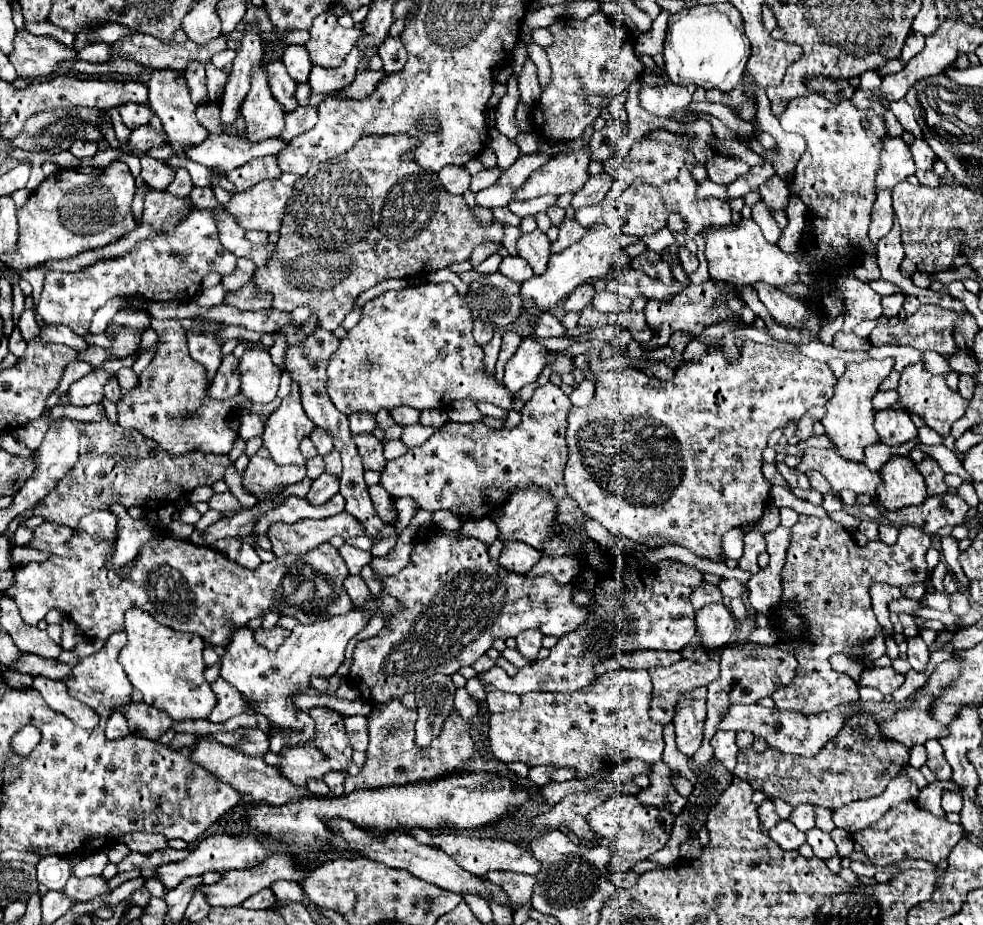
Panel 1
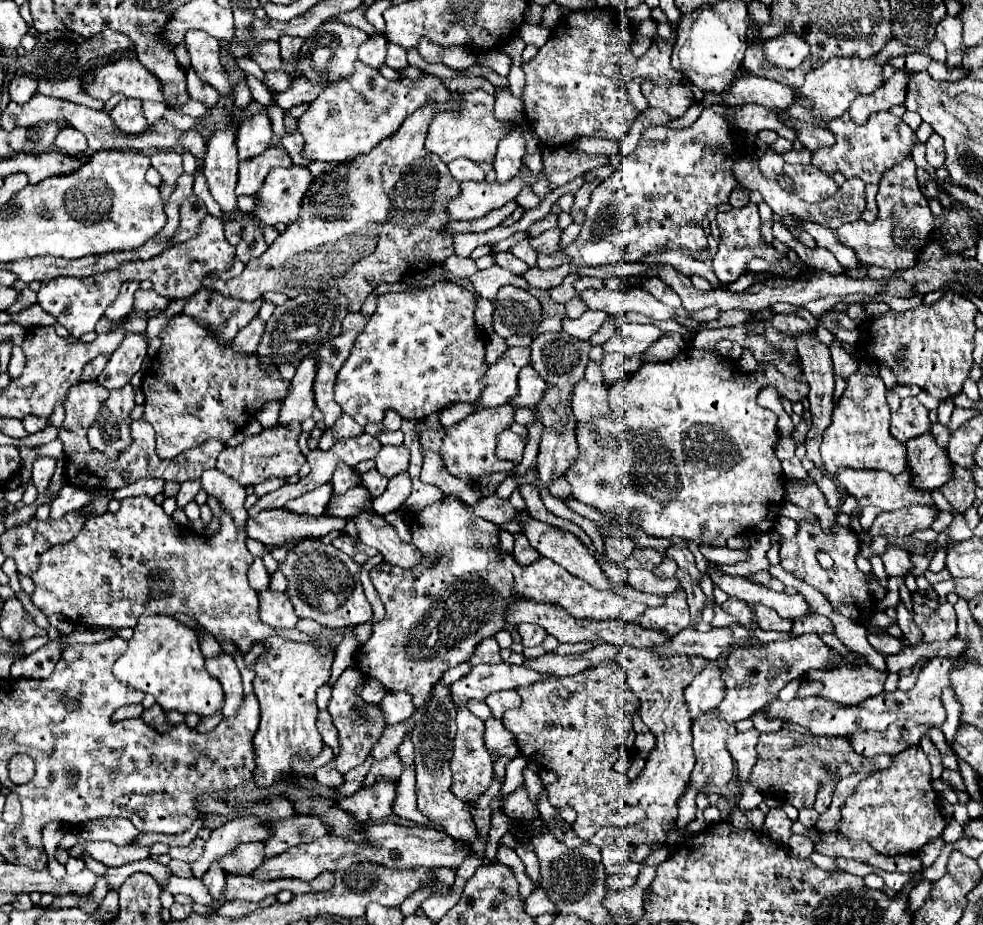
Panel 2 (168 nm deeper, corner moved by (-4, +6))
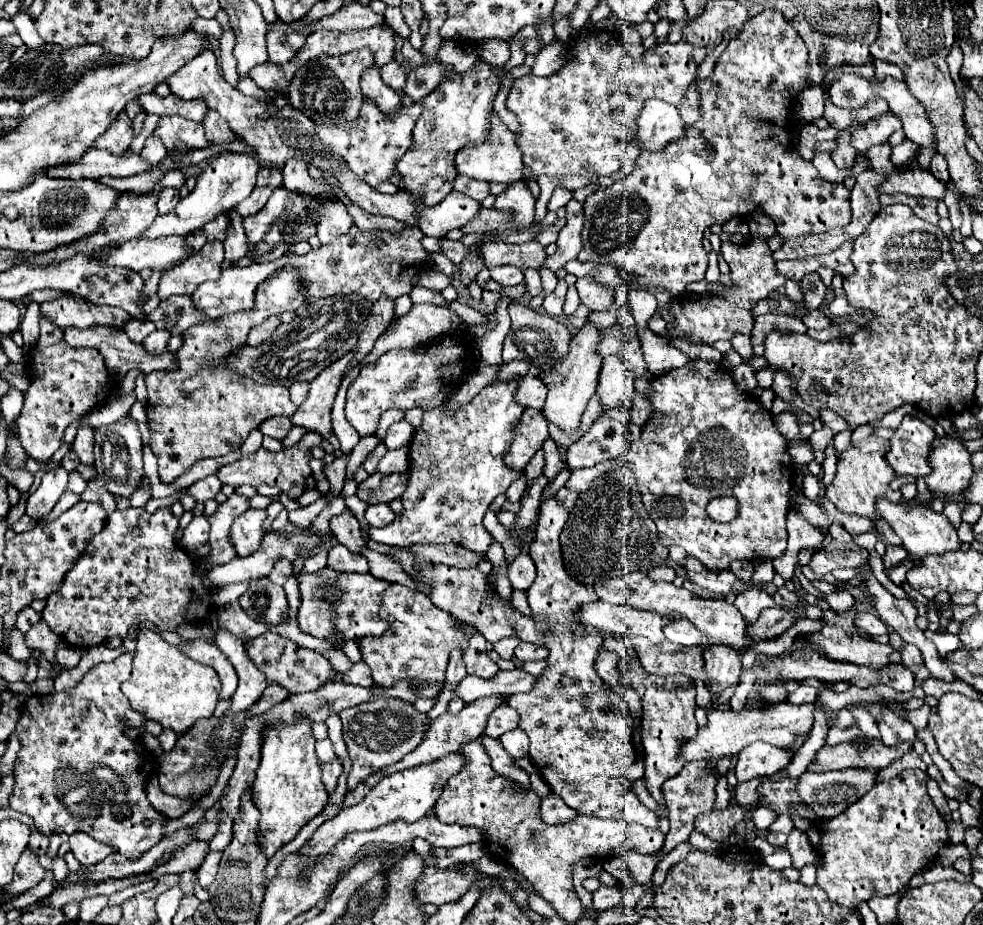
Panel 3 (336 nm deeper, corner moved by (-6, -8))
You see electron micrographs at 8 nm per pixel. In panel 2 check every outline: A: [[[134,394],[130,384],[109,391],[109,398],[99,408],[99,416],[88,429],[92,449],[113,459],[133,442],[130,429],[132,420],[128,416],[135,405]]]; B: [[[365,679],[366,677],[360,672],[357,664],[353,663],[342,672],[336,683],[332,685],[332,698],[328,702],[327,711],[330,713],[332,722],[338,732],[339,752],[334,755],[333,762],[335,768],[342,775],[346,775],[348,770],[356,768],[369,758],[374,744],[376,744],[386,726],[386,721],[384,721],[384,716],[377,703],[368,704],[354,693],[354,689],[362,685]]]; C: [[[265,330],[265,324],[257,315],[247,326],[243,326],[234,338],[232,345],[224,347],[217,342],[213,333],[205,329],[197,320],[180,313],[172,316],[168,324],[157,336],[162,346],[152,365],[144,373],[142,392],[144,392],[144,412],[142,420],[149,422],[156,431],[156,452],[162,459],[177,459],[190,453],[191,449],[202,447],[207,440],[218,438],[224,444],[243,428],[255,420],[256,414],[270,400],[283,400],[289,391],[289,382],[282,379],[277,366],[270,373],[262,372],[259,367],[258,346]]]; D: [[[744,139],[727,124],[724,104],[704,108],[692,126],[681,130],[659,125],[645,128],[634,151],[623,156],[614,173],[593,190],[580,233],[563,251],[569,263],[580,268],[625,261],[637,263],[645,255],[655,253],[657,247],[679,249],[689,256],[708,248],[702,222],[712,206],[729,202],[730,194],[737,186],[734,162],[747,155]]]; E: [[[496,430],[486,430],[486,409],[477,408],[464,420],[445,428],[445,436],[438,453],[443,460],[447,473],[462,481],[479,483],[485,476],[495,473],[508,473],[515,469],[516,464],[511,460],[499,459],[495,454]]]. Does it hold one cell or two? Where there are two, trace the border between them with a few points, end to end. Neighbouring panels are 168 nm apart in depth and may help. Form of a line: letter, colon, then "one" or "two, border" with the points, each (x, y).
A: one
B: one
C: two, border (230, 347), (238, 353), (256, 354)
D: one
E: one

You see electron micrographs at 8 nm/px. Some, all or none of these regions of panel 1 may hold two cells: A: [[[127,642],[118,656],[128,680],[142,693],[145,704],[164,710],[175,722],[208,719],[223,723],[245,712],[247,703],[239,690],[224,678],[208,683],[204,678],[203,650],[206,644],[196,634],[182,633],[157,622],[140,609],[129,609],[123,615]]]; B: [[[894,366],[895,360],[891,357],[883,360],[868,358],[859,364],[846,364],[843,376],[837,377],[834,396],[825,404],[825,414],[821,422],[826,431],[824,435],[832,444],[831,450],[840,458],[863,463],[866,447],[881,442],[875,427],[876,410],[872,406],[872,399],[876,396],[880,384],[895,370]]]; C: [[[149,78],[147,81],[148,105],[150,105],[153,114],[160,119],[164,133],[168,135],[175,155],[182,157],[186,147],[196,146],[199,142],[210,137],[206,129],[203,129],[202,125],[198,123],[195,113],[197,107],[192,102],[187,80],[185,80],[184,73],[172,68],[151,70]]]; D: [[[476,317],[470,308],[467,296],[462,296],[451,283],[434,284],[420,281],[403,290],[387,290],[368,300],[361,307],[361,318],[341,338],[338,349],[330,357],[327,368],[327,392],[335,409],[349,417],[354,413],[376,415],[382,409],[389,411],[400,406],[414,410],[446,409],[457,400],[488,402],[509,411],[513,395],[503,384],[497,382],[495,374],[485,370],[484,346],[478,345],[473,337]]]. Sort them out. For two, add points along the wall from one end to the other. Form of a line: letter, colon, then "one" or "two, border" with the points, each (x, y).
A: two, border (211, 683), (210, 687), (216, 697), (216, 702), (208, 718)
B: one
C: one
D: one

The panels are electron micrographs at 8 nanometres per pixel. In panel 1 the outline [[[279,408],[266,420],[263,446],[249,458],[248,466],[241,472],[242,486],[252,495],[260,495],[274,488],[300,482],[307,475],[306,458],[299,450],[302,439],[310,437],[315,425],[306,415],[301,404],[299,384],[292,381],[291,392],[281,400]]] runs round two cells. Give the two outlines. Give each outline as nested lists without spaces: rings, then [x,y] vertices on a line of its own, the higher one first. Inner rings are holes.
[[[292,381],[290,394],[285,396],[281,401],[282,404],[280,404],[279,408],[272,412],[272,415],[266,420],[263,432],[263,446],[270,451],[271,458],[279,466],[305,465],[306,458],[302,456],[298,446],[300,446],[302,439],[310,437],[315,425],[306,415],[304,407],[302,407],[299,384]]]
[[[264,446],[249,458],[248,466],[241,472],[242,486],[252,495],[260,495],[274,488],[300,482],[307,475],[305,465],[279,466]]]

